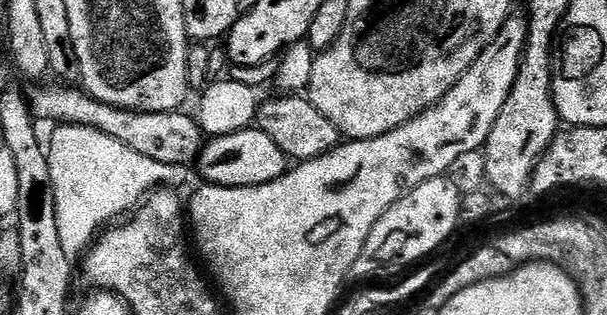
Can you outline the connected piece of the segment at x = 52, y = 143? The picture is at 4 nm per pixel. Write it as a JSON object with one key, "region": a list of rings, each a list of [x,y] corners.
{"region":[[[63,124],[53,130],[50,140],[48,136],[46,157],[52,170],[52,186],[56,186],[56,226],[60,226],[60,243],[64,245],[64,254],[71,258],[81,257],[103,229],[133,213],[159,186],[178,186],[174,184],[186,180],[187,169],[183,165],[144,158],[144,154],[136,154],[136,150],[124,146],[124,142],[95,128]]]}

